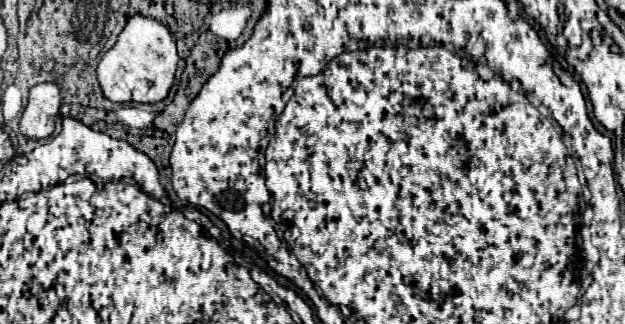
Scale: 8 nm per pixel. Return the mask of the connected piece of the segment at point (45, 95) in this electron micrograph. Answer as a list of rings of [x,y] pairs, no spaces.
[[[39,83],[31,87],[29,103],[19,121],[19,131],[29,139],[49,137],[55,129],[61,99],[61,89],[55,83]]]

